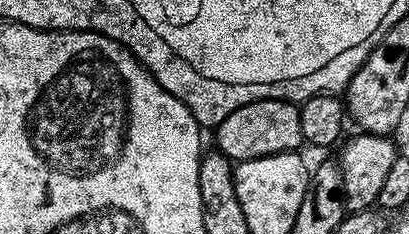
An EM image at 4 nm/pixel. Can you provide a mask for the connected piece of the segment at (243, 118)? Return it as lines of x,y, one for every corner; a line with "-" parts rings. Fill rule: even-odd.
258,99
249,105
241,105
241,109
233,109
233,113
214,128
213,135
219,146
216,147
218,152
240,163
286,151
298,152
304,146
301,113
298,106
288,99

